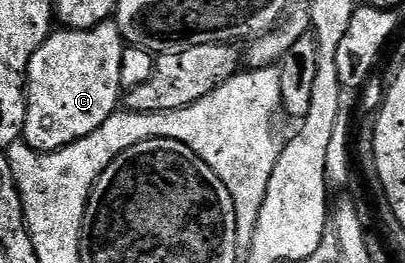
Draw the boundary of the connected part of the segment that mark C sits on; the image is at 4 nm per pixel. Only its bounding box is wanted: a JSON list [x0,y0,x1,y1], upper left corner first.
[22,23,127,152]

